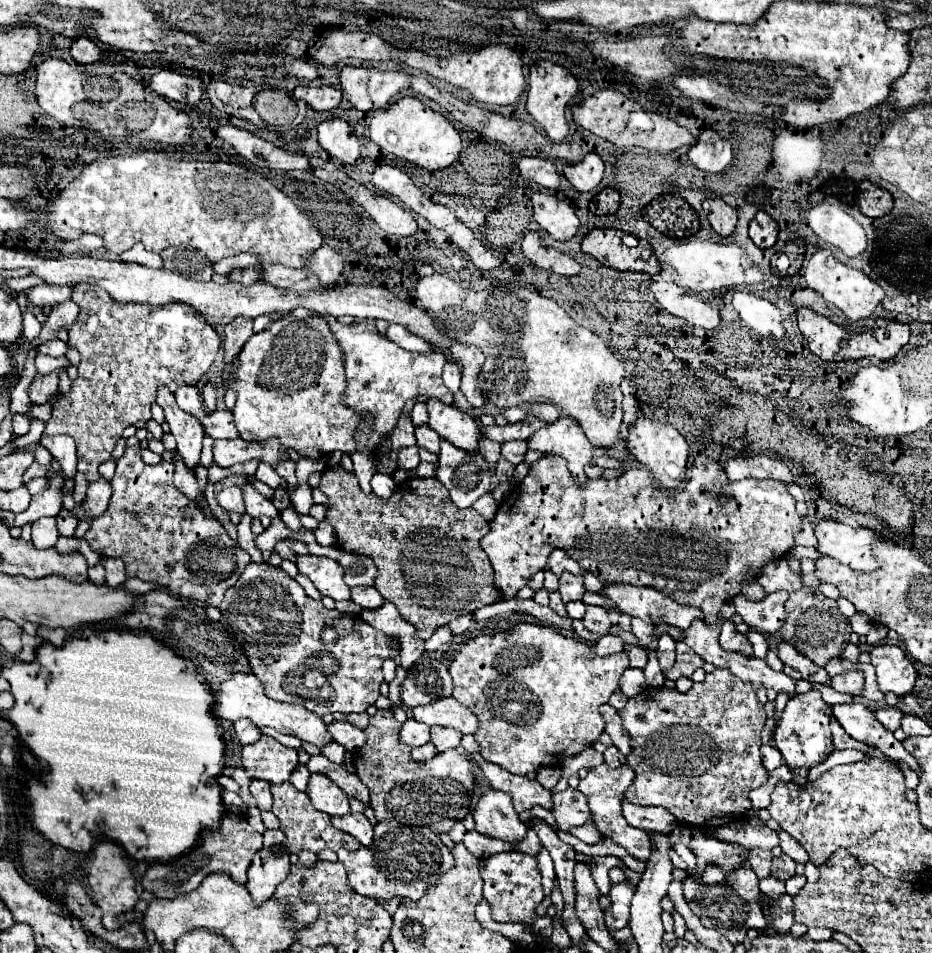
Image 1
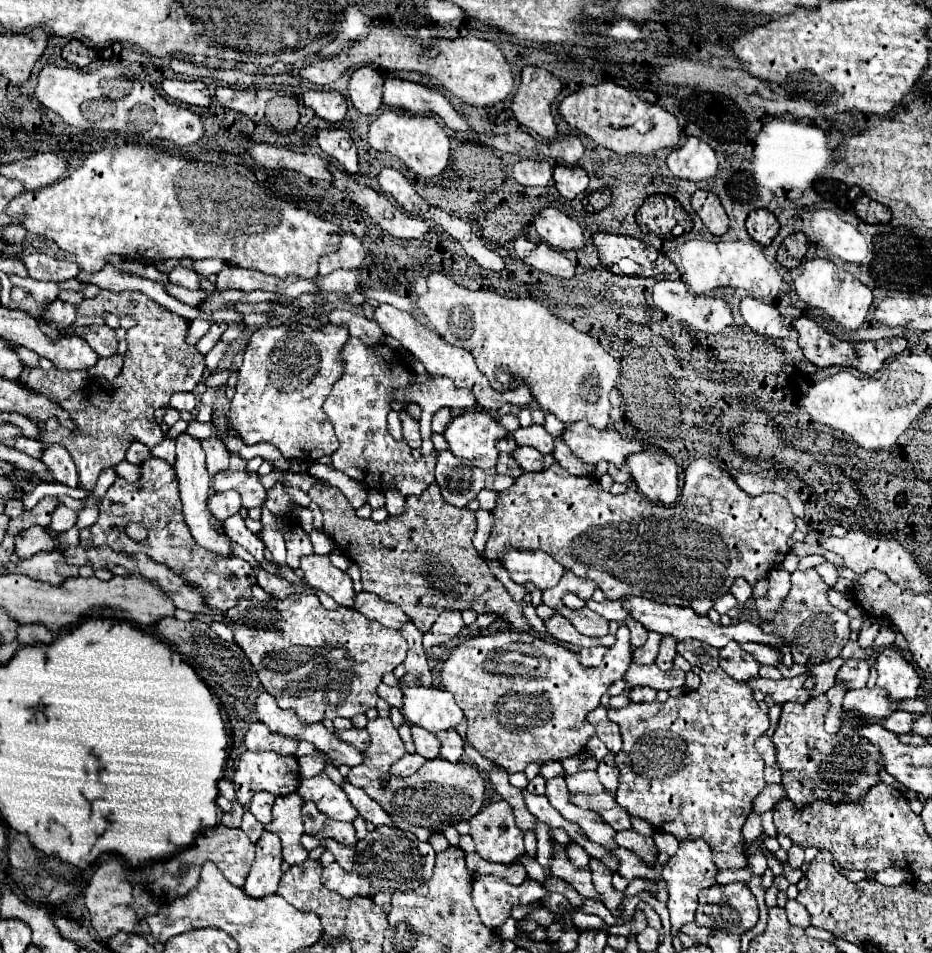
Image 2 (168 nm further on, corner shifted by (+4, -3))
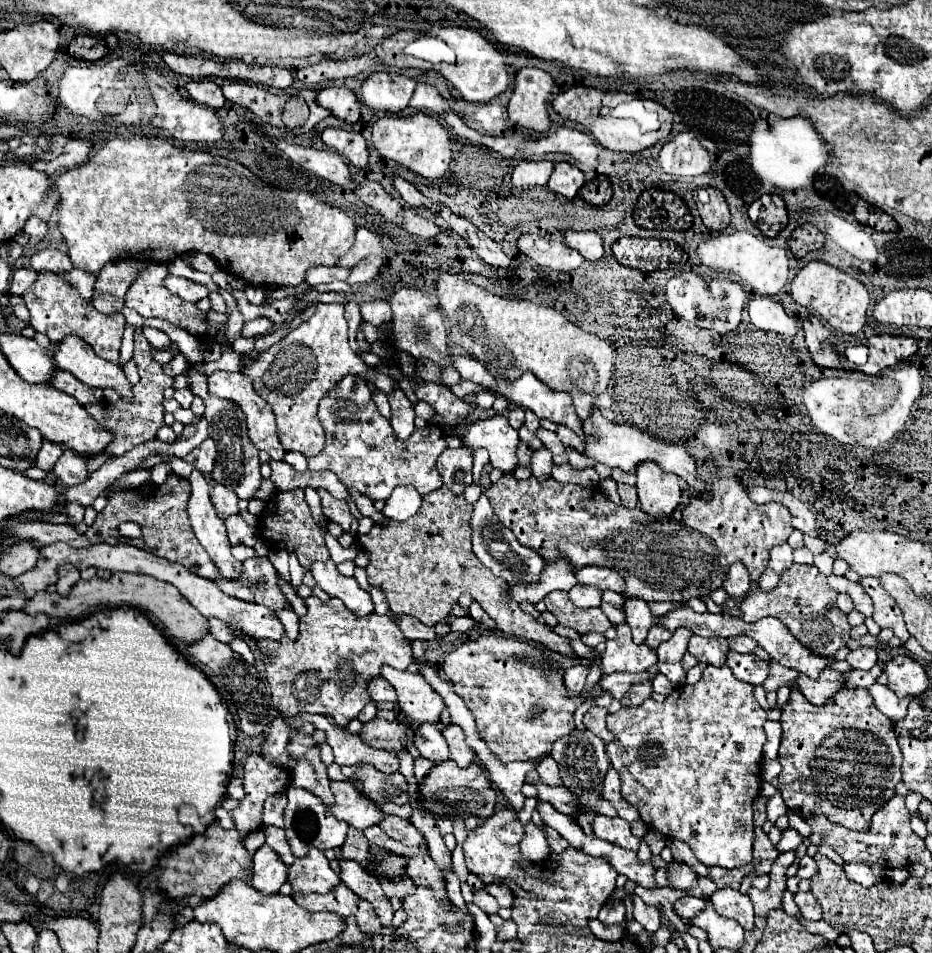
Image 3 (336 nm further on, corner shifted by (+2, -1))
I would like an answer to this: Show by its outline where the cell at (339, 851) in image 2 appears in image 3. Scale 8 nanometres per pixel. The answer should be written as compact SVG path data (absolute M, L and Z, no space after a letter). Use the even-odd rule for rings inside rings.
M336 848L336 858L340 862L340 878L342 882L358 896L362 896L364 900L372 902L372 906L376 908L376 914L380 916L380 922L382 926L392 926L392 916L394 916L394 910L390 906L390 900L384 896L378 880L364 872L362 866L358 866L358 862L354 860L346 860L342 858L342 848Z

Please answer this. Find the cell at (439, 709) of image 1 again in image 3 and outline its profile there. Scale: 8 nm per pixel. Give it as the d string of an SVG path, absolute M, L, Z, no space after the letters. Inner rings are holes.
M384 666L380 676L394 686L398 694L398 706L404 712L404 716L408 716L410 720L416 720L418 724L440 722L440 716L446 704L440 698L440 694L434 692L426 680L422 680L420 674L400 672L400 670L394 670L392 666Z

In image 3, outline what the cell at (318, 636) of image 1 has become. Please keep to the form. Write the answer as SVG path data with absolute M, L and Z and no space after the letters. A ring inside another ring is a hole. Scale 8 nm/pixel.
M314 594L304 600L308 612L300 618L300 634L296 640L282 636L282 640L258 640L256 648L260 652L260 660L266 670L266 680L272 688L274 708L284 716L294 716L298 712L314 712L332 716L338 726L346 726L350 720L358 716L358 712L370 702L366 692L372 678L380 676L382 666L396 666L396 670L406 670L412 662L410 642L402 636L400 628L388 616L380 616L376 612L368 616L356 616L350 612L338 598L330 598L322 602Z

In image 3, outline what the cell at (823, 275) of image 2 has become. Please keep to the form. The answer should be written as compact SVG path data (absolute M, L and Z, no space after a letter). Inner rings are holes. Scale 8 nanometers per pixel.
M820 260L808 262L798 272L798 276L792 280L792 292L790 294L800 306L816 312L832 328L842 330L844 334L856 334L866 324L866 308L870 304L868 290L858 280L854 280L846 272L834 268L826 262L820 262Z

